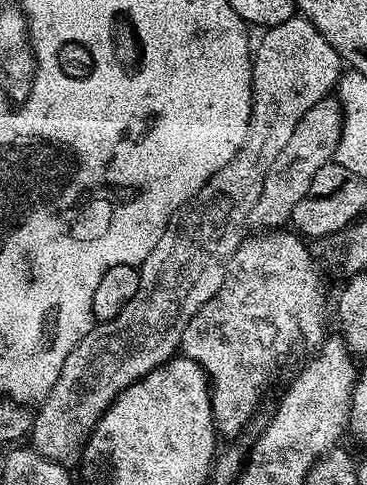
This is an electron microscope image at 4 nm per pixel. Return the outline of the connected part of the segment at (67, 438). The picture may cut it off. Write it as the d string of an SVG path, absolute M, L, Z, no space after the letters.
M295 16L284 20L280 24L269 27L265 31L266 34L262 39L257 39L256 45L252 50L252 112L250 113L250 127L248 128L248 136L244 140L244 144L240 148L240 152L236 152L236 156L230 163L227 164L220 172L213 174L204 184L204 188L200 188L190 197L190 201L185 206L181 207L175 213L174 217L166 223L166 230L160 236L158 243L152 248L152 252L147 256L146 261L140 267L140 288L136 288L136 296L132 296L132 300L128 300L128 304L124 307L124 312L120 312L120 316L116 316L107 322L98 322L93 330L89 330L84 337L76 344L76 348L72 348L72 352L68 352L68 360L64 360L64 368L60 368L60 376L56 380L56 384L52 384L52 392L48 392L48 396L37 407L36 413L33 415L33 430L30 431L28 438L32 443L32 449L37 454L40 454L52 460L56 464L67 468L74 468L82 461L82 453L86 451L86 442L90 439L90 433L96 428L96 424L102 419L102 414L110 408L110 405L117 400L121 394L132 384L136 384L144 376L148 376L158 366L162 366L165 362L170 361L179 353L182 345L182 333L188 324L188 320L192 320L192 316L196 316L196 312L204 304L208 304L212 300L212 296L216 296L216 292L220 288L220 284L224 284L224 276L228 264L232 260L232 256L236 252L236 248L240 248L240 244L247 237L248 223L250 221L250 213L256 204L256 200L260 200L260 192L264 188L264 176L268 176L268 168L272 168L272 164L276 161L276 156L280 156L280 152L284 149L284 144L288 144L288 139L292 137L292 132L296 132L296 124L300 124L300 120L304 116L304 112L308 112L308 108L312 108L317 102L324 101L325 98L331 97L332 91L337 87L338 79L344 73L344 63L341 56L336 52L336 48L332 48L332 44L328 44L328 40L324 40L324 36L320 36L318 29L309 22L307 18Z

